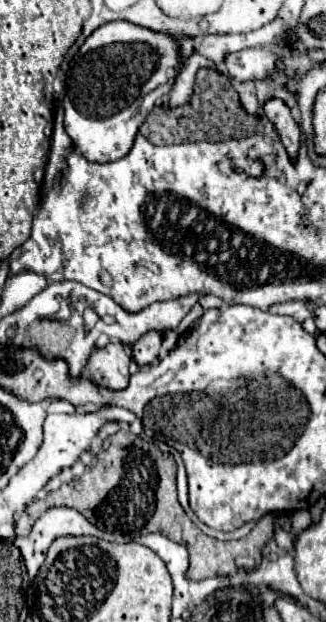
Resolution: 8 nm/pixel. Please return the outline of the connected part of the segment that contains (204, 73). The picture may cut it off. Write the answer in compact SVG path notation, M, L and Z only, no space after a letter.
M200 69L196 75L196 87L190 103L174 109L156 109L152 111L140 127L140 133L154 145L170 145L182 141L230 141L244 139L260 133L260 121L254 115L248 115L242 103L238 101L236 89L230 85L230 79L216 69Z

